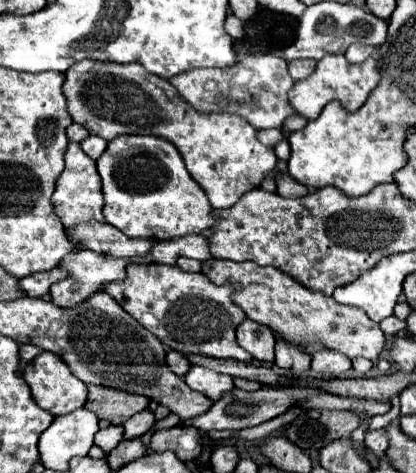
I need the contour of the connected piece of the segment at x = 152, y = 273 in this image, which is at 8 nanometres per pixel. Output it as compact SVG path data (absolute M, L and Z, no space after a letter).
M127 264L127 278L103 284L101 290L113 296L125 312L171 350L253 362L253 356L235 340L235 326L239 326L245 316L231 300L231 294L235 292L235 286L231 284L215 286L201 272L191 274L167 264Z

